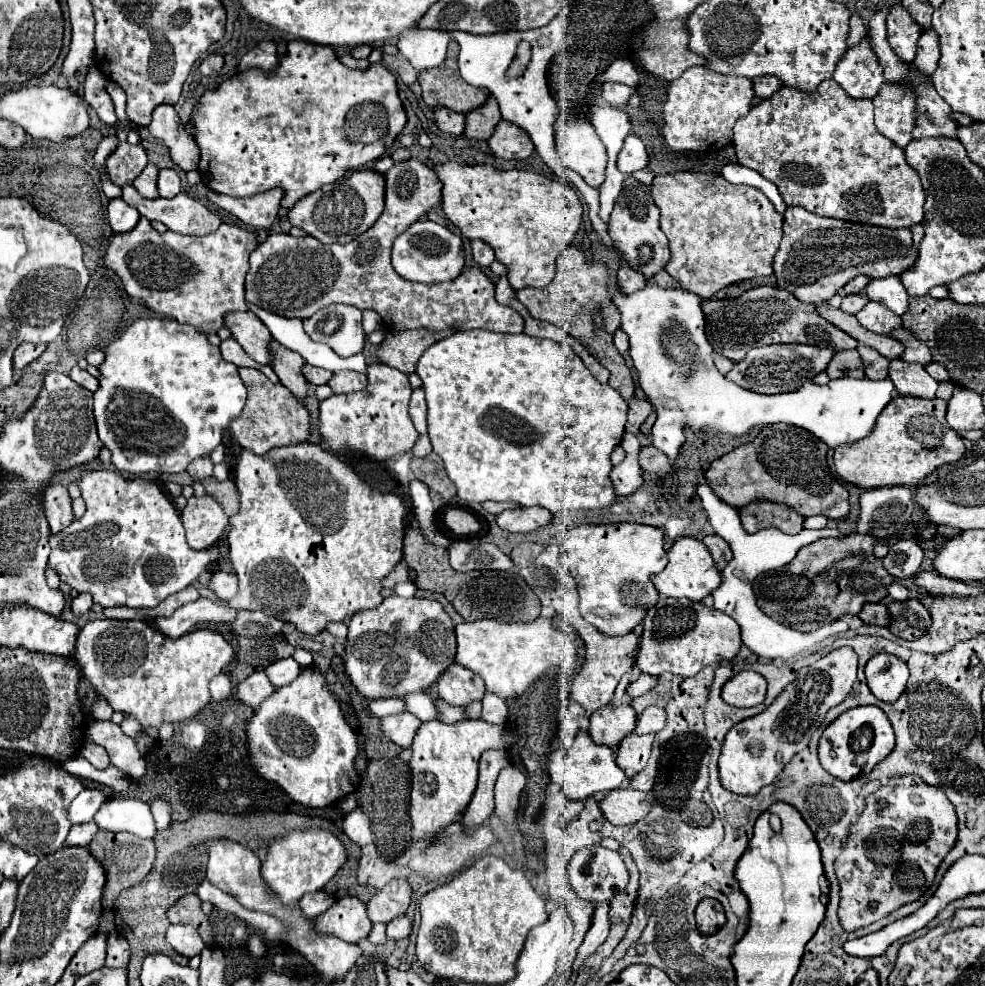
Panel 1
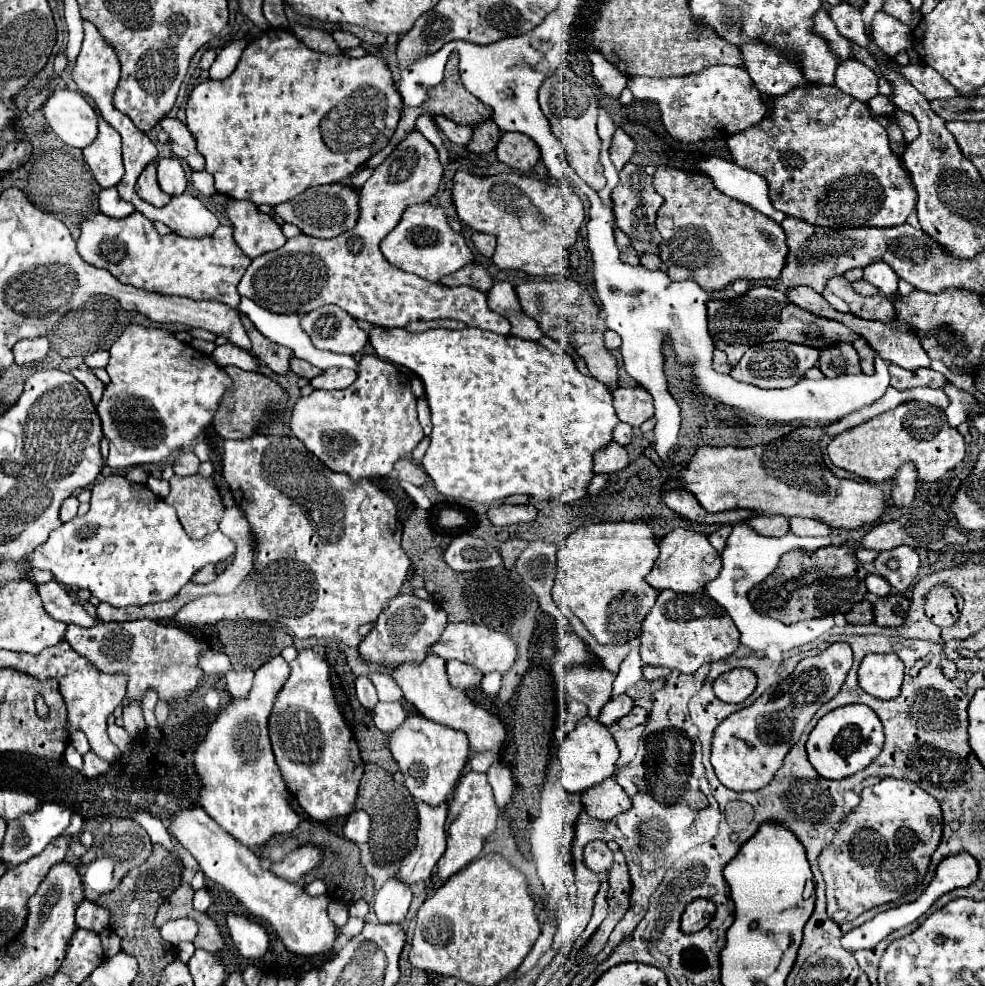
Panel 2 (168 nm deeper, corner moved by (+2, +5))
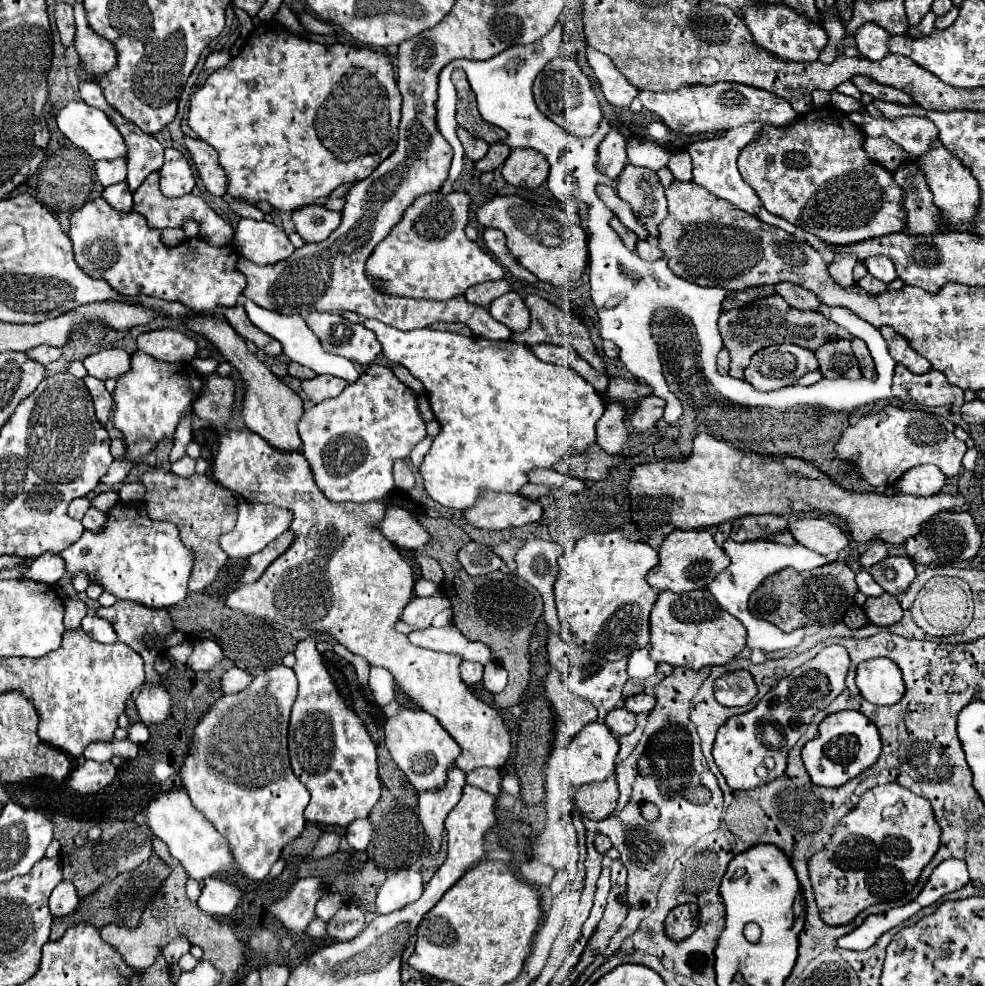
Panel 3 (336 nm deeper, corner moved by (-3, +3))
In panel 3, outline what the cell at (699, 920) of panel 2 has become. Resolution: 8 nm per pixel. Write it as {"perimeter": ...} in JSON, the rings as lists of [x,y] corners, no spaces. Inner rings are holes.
{"perimeter":[[[696,905],[674,907],[668,913],[664,925],[666,925],[666,935],[672,941],[682,941],[690,937],[690,933],[694,933],[694,929],[698,927],[698,907]]]}

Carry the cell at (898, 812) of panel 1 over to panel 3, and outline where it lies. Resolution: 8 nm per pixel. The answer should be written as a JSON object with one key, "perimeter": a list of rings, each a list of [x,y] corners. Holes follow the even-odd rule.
{"perimeter":[[[898,783],[876,785],[870,791],[866,791],[860,797],[858,805],[850,809],[846,817],[840,819],[828,845],[808,859],[810,881],[822,921],[832,927],[848,925],[862,909],[880,901],[892,901],[906,895],[916,885],[922,867],[938,851],[940,833],[942,831],[934,821],[930,803],[924,797],[914,795],[912,791],[900,787]]]}

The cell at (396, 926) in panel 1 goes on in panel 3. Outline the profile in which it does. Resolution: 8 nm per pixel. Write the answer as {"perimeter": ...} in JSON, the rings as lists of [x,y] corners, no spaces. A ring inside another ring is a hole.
{"perimeter":[[[398,869],[384,881],[384,885],[378,891],[376,897],[378,913],[388,915],[392,911],[406,907],[420,899],[422,891],[424,891],[422,869]]]}

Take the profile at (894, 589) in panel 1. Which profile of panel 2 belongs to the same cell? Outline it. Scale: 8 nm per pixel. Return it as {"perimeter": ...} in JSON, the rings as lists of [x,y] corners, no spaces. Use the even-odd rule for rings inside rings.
{"perimeter":[[[867,575],[865,577],[865,585],[867,585],[869,593],[875,593],[879,597],[887,597],[891,593],[889,583],[885,583],[885,579],[881,579],[879,575]]]}

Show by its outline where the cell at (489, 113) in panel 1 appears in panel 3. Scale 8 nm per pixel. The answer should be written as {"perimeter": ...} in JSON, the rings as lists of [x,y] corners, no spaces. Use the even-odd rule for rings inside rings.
{"perimeter":[[[506,143],[490,145],[486,157],[480,159],[478,163],[474,163],[474,169],[478,169],[478,171],[494,171],[496,167],[500,167],[506,161],[508,155],[510,155],[510,147]]]}

